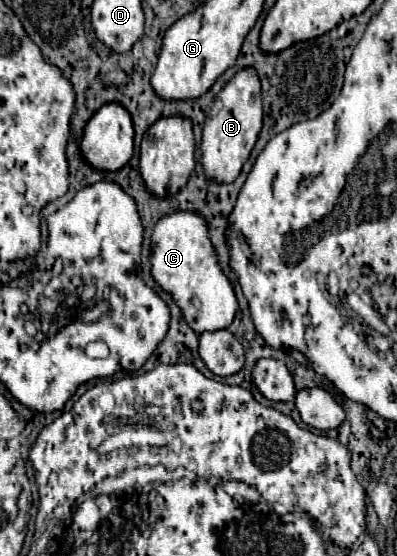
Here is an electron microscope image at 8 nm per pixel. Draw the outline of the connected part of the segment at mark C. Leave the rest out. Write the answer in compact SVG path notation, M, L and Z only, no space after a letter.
M178 210L158 220L152 234L152 276L174 296L186 322L196 334L222 330L232 324L238 312L238 300L232 294L234 288L230 280L218 264L218 256L214 254L214 246L208 238L208 222L196 210Z

